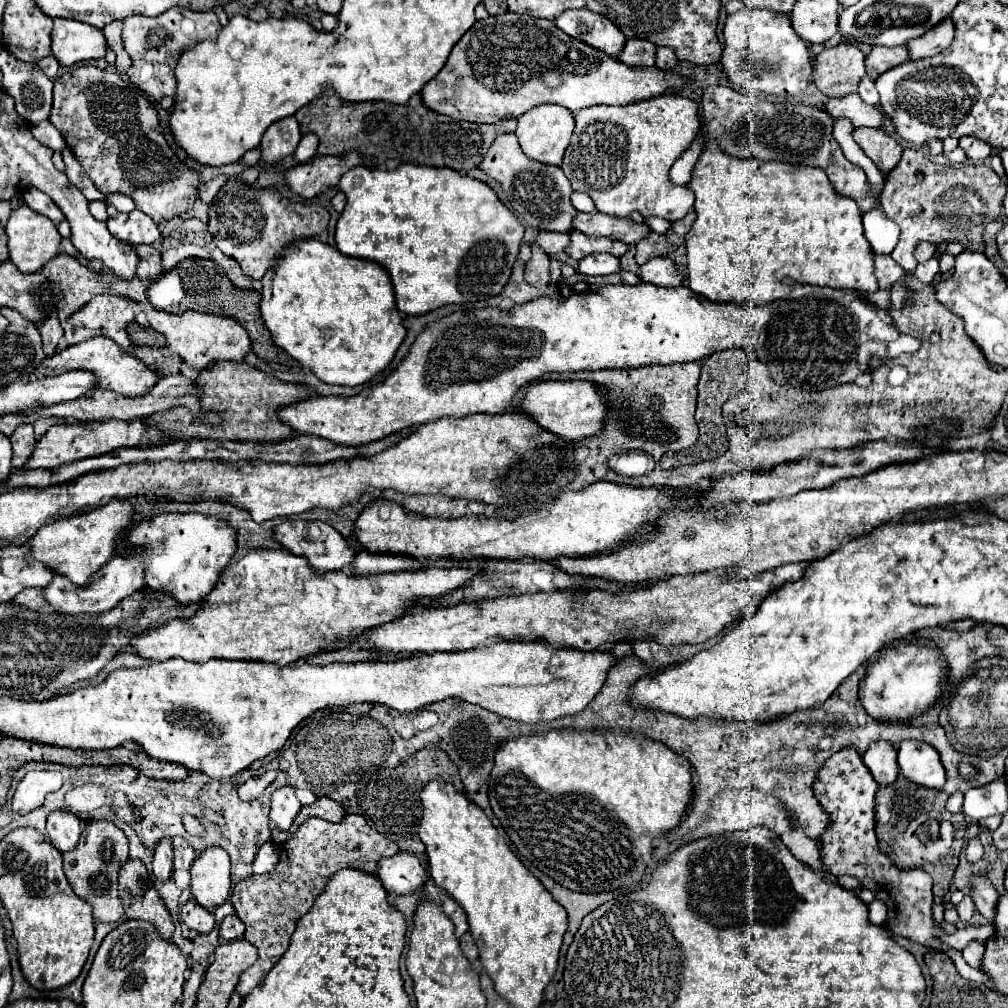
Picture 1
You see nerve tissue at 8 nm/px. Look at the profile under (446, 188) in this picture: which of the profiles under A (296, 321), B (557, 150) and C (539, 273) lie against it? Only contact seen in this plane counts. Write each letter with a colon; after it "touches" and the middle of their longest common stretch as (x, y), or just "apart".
A: touches (380, 266)
B: apart
C: touches (530, 255)

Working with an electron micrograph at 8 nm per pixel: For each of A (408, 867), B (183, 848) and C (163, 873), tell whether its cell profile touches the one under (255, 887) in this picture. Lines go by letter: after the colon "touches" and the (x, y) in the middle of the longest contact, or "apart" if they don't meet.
A: touches (382, 859)
B: apart
C: apart

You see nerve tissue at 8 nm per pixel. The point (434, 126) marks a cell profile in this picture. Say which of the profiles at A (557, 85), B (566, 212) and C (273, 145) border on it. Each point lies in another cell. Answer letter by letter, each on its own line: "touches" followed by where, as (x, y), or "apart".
A: touches (460, 119)
B: touches (492, 143)
C: touches (298, 123)

